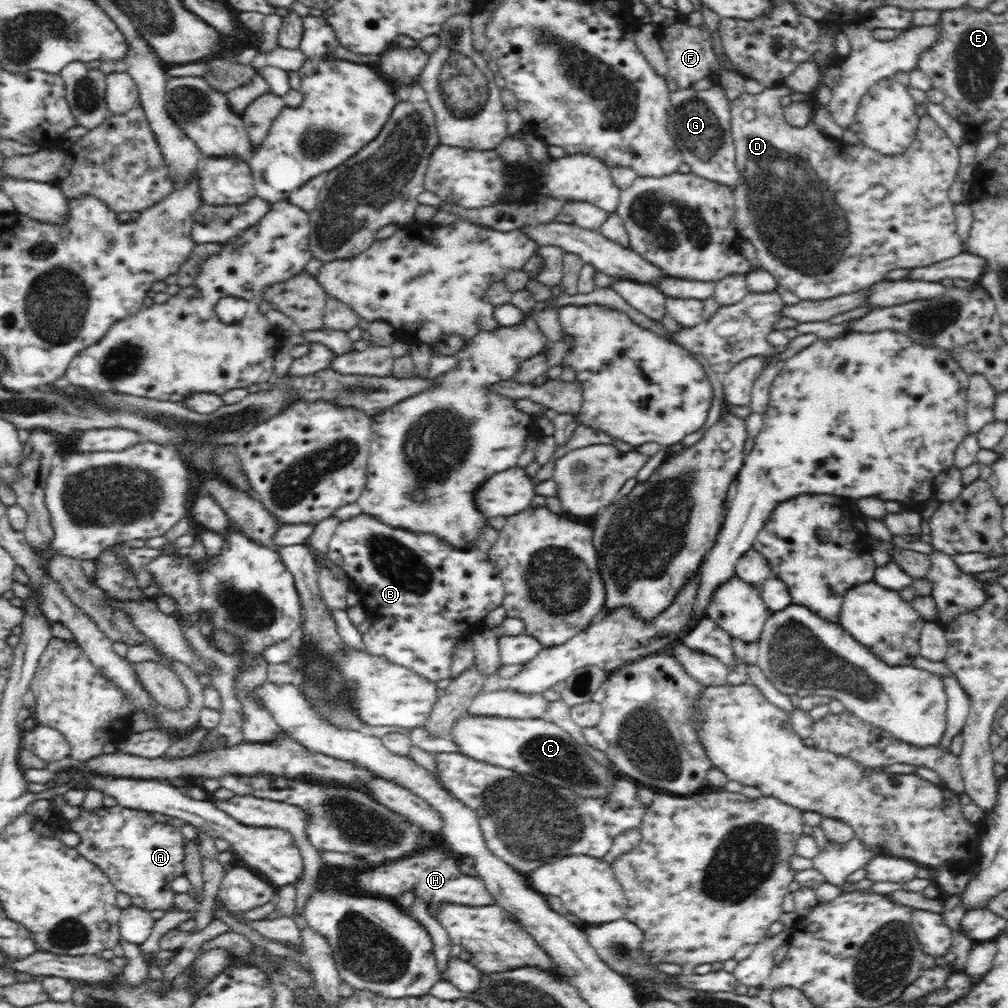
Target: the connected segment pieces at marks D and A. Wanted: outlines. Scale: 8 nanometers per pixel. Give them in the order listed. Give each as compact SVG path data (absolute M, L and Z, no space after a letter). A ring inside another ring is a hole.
M781 86L775 89L766 89L761 94L744 92L739 98L730 102L732 140L736 149L736 166L740 171L740 182L732 188L735 202L734 224L737 226L738 235L742 238L748 238L754 245L759 269L764 269L775 276L776 282L784 290L792 291L800 300L815 301L864 290L868 286L883 281L886 274L890 270L896 270L896 268L924 268L924 266L948 260L963 252L962 240L957 234L954 203L948 197L948 189L954 182L961 165L959 150L930 115L919 118L916 136L904 154L882 156L882 154L876 154L874 150L870 150L866 146L848 146L841 139L833 139L827 136L813 121L806 126L802 126L802 128L790 126L783 115L783 108L780 107L780 98L790 96L793 93L794 91L789 90L789 88Z
M119 804L91 811L82 805L78 807L81 815L75 821L68 821L66 828L80 836L81 843L76 847L78 853L98 865L116 890L129 894L133 906L151 913L172 910L175 892L170 882L185 874L186 839L180 831L181 827L157 822L152 812L147 810L132 810Z

